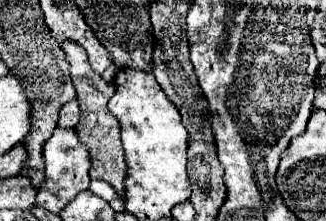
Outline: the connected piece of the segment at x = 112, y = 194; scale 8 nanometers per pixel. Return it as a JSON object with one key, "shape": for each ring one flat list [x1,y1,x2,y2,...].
{"shape":[[92,181,92,183,90,183,90,191,92,191,94,195,106,199,106,201,112,201,112,199,118,197,116,191,114,191,114,187,110,187,110,183,106,183,106,181]]}

